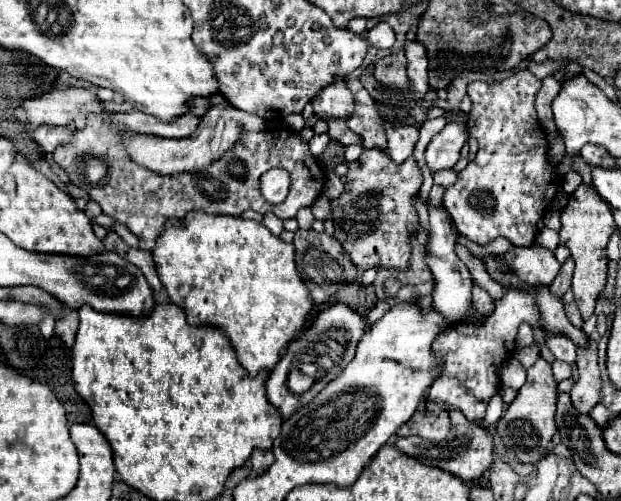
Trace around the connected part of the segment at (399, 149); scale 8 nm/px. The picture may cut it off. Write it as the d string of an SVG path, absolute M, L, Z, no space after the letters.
M389 118L389 120L385 120L385 132L387 132L387 140L389 140L387 150L393 158L393 162L397 162L397 164L405 162L405 158L409 158L413 154L415 142L419 138L419 128L409 122L393 122L393 118Z

